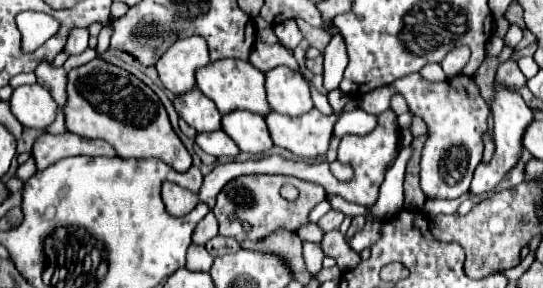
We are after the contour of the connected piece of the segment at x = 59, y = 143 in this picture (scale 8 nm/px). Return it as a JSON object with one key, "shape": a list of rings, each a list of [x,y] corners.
{"shape":[[[62,133],[62,135],[40,135],[34,141],[32,147],[32,157],[36,161],[36,169],[42,171],[56,163],[58,159],[72,157],[72,155],[104,155],[104,157],[114,157],[114,149],[106,141],[92,141],[84,139],[74,133]]]}

